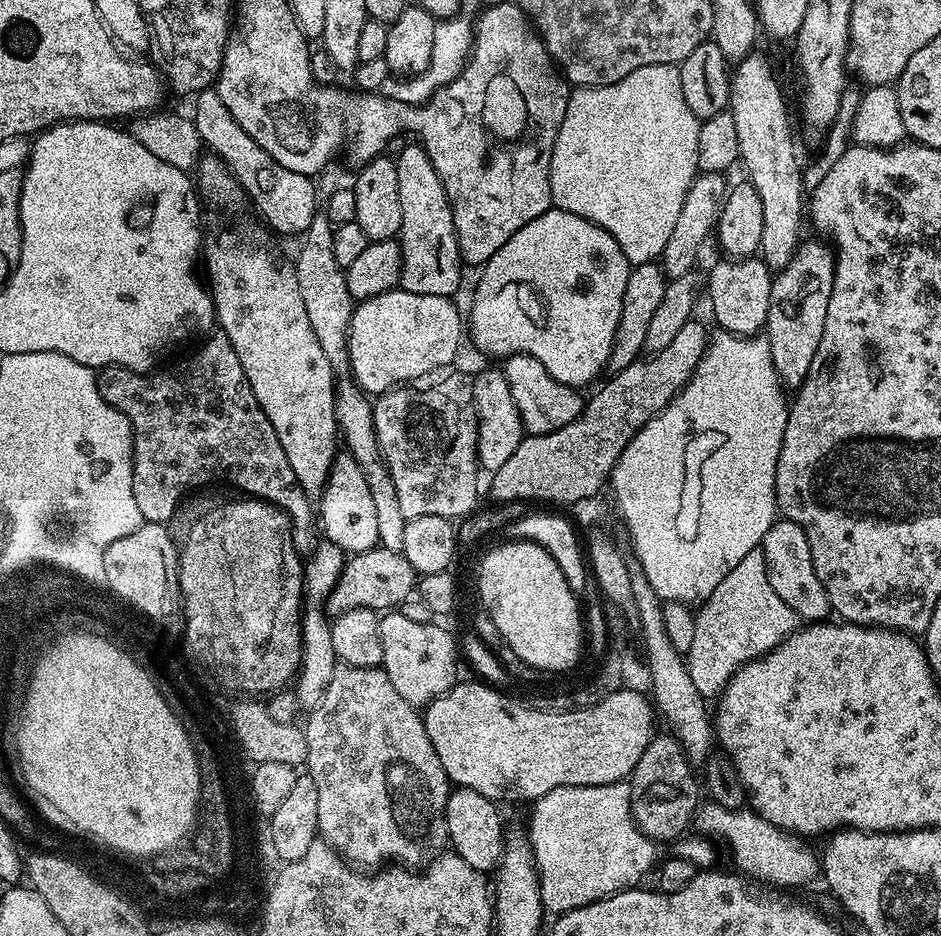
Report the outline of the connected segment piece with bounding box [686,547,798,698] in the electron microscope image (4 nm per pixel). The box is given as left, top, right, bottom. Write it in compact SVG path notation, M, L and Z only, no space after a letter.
M763 547L750 550L718 586L714 586L714 594L710 594L699 605L694 622L694 642L690 650L686 653L690 678L694 681L694 686L698 686L698 694L705 698L719 697L720 693L730 682L730 678L744 664L752 660L758 660L773 652L779 644L783 642L798 627L798 617L778 594L774 594L774 589L770 586L770 578L766 578L766 562L764 561Z

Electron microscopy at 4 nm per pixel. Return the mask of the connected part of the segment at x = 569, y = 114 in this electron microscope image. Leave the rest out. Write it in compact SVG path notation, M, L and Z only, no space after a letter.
M674 64L642 66L634 70L634 74L626 74L626 78L622 78L622 82L617 84L600 84L597 88L573 87L562 111L564 114L562 126L556 135L548 171L553 205L563 212L578 214L578 218L586 218L602 230L609 232L614 242L622 246L622 254L626 254L629 265L651 264L659 261L666 250L670 233L674 231L674 222L678 222L678 214L682 214L682 202L698 175L698 130L702 121L694 114L690 114L690 106L686 106L686 98L682 98L682 78L679 67Z

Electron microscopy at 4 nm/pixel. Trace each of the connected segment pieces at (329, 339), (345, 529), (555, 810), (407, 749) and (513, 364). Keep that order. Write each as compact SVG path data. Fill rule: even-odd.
M317 212L306 232L303 233L302 248L293 263L292 269L298 282L302 302L305 303L306 314L309 315L310 326L330 361L333 375L342 380L351 375L349 366L348 328L352 320L354 301L346 287L344 269L336 260L334 244L334 226L327 213Z
M349 454L337 455L336 461L332 463L328 481L318 498L318 524L324 527L323 539L338 546L346 554L365 552L380 543L378 517L374 511L370 486L366 486L366 474L362 474L362 466L358 466L358 462Z
M627 783L562 786L540 797L531 808L532 817L528 820L526 835L528 843L532 845L532 853L536 856L542 902L549 913L563 914L613 896L616 892L635 888L648 871L651 873L657 867L657 841L636 829L632 817L632 789Z
M338 666L334 670L334 678L330 678L330 686L326 686L326 694L322 694L322 702L317 708L307 713L308 724L303 725L306 734L306 772L314 778L314 786L318 789L318 832L323 840L335 848L349 864L359 866L364 870L376 870L391 862L409 870L419 869L432 863L432 859L445 851L449 843L448 827L446 826L446 802L450 791L448 775L438 762L434 746L426 734L423 715L390 683L390 678L384 673L383 667L350 668Z
M519 354L509 356L503 361L502 371L510 386L510 394L514 394L514 406L518 406L518 414L527 435L541 436L543 432L562 430L562 426L570 426L570 422L582 415L585 397L580 397L581 393L577 389L558 382L558 378L554 378L550 370L538 362L538 358Z

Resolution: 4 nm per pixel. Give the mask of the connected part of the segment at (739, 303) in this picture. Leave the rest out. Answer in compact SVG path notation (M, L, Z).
M759 257L722 258L706 274L706 296L710 298L712 312L725 332L737 336L757 335L769 314L770 290L773 273Z

